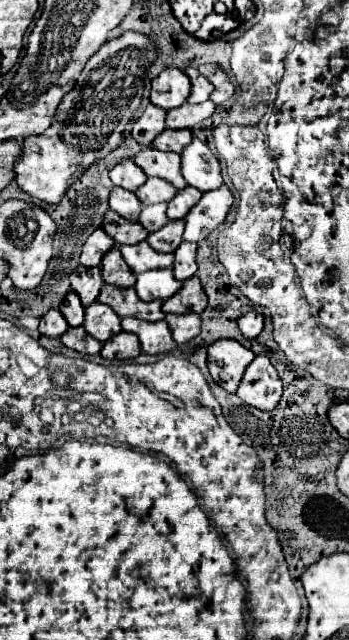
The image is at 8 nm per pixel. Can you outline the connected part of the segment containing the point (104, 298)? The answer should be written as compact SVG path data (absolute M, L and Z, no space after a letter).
M103 285L99 303L105 303L113 307L113 311L123 319L123 317L135 317L135 319L145 319L151 321L151 303L145 303L137 297L133 287L119 289L115 285Z

